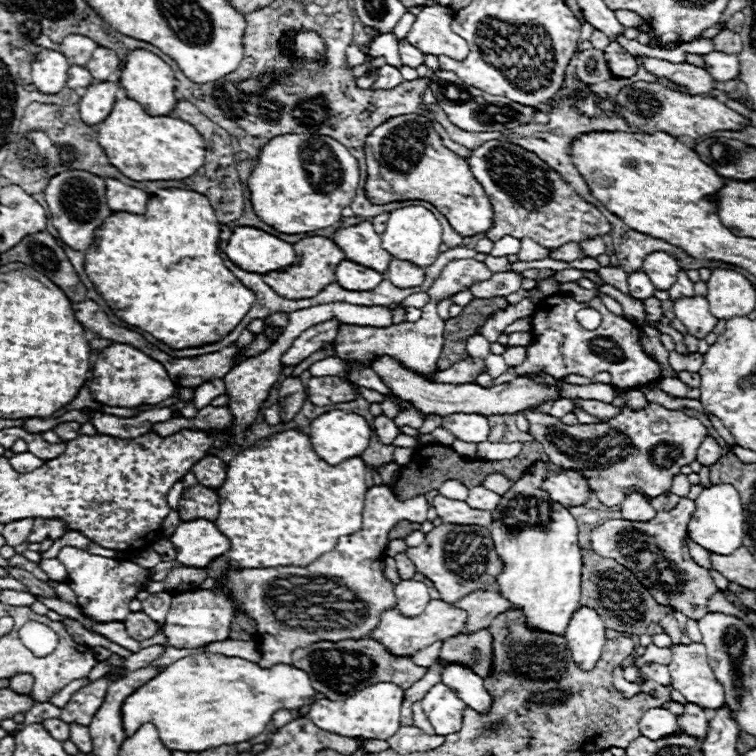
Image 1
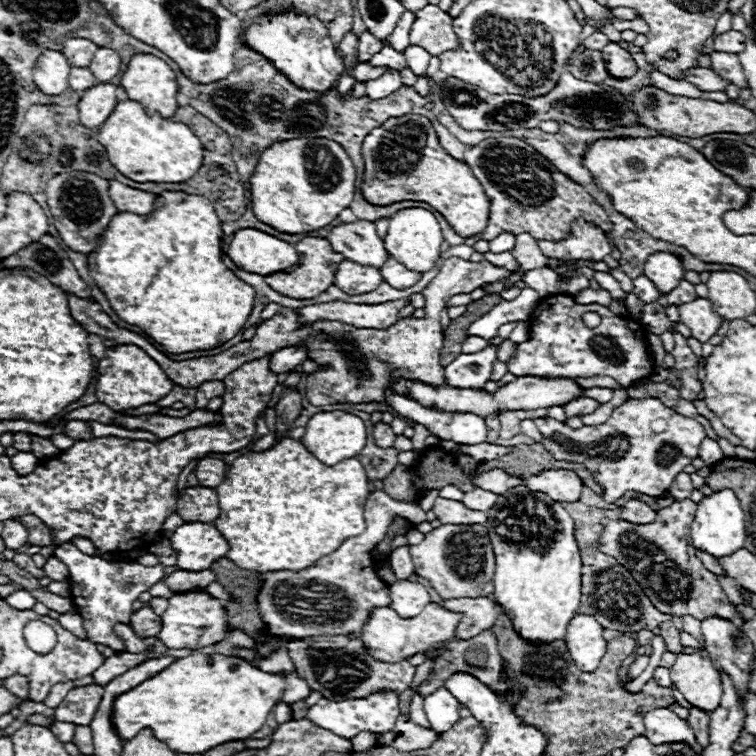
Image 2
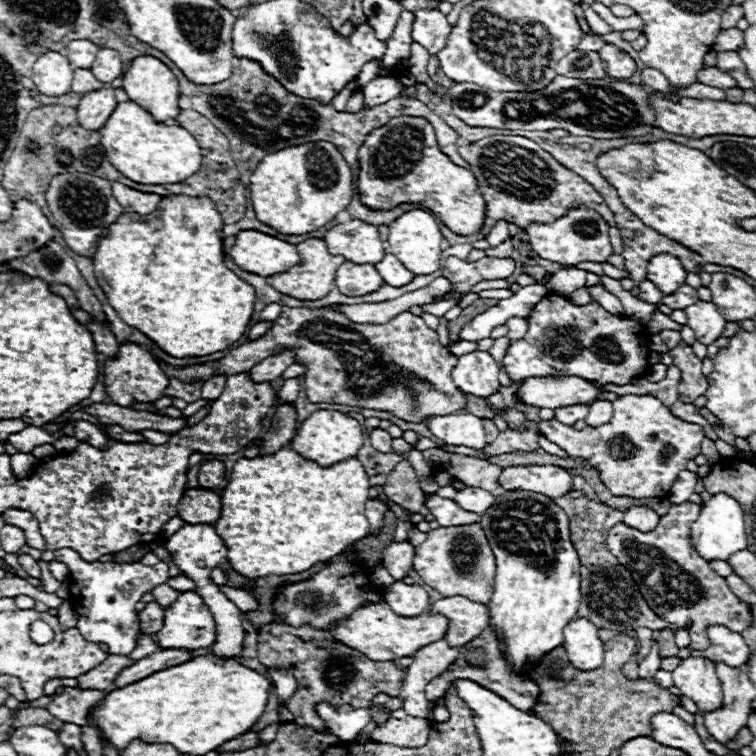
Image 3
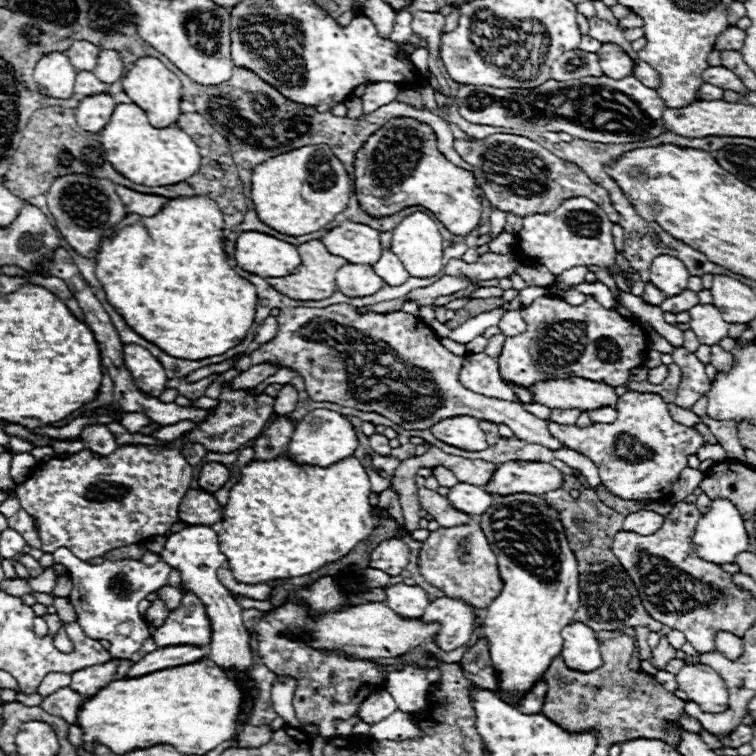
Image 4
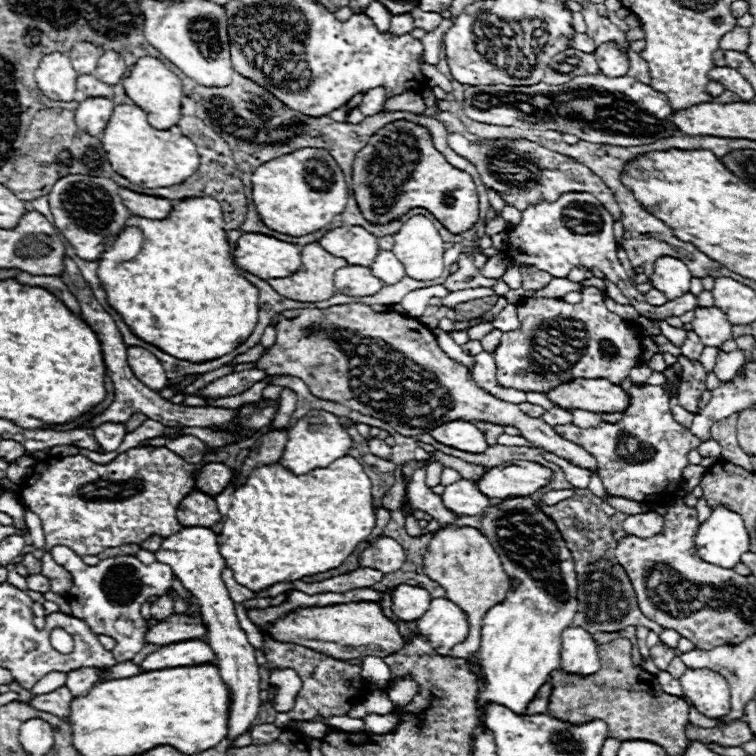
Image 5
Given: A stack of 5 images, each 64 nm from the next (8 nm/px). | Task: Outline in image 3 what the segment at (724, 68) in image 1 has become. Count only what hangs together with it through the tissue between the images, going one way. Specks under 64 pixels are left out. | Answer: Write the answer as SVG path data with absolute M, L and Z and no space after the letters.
M718 52L718 64L716 64L716 68L730 72L736 78L736 82L738 82L740 88L754 88L754 82L748 76L748 70L746 70L744 62L740 60L738 52Z

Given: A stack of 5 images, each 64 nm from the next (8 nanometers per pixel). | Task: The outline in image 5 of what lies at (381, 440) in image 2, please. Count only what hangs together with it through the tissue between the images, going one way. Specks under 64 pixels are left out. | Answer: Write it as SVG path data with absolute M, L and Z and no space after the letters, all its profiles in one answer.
M372 438L372 440L370 440L370 452L372 452L374 456L382 458L382 460L390 460L390 456L392 456L390 446L388 446L384 440L378 440L378 438Z

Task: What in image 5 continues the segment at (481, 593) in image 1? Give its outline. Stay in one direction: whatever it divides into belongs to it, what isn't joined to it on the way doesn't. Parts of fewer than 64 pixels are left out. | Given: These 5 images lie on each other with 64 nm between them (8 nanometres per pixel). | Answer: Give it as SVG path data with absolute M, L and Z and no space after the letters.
M434 598L428 612L416 620L416 632L424 636L440 656L448 656L468 634L466 612L450 600Z

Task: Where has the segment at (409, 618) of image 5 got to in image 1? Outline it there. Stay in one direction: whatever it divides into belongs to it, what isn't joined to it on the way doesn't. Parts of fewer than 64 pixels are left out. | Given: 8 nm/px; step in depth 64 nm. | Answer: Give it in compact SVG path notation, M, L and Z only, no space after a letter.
M414 580L398 582L394 586L394 596L396 596L396 608L400 610L400 614L406 614L410 618L418 616L430 602L428 586Z

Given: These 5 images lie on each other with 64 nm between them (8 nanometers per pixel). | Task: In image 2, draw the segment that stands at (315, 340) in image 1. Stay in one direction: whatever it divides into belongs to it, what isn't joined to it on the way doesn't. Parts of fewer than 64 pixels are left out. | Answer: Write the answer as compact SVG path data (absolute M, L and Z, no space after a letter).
M292 346L292 348L282 348L278 352L274 352L270 356L270 370L274 370L274 374L282 374L292 370L294 366L302 364L306 360L306 348L304 346Z

